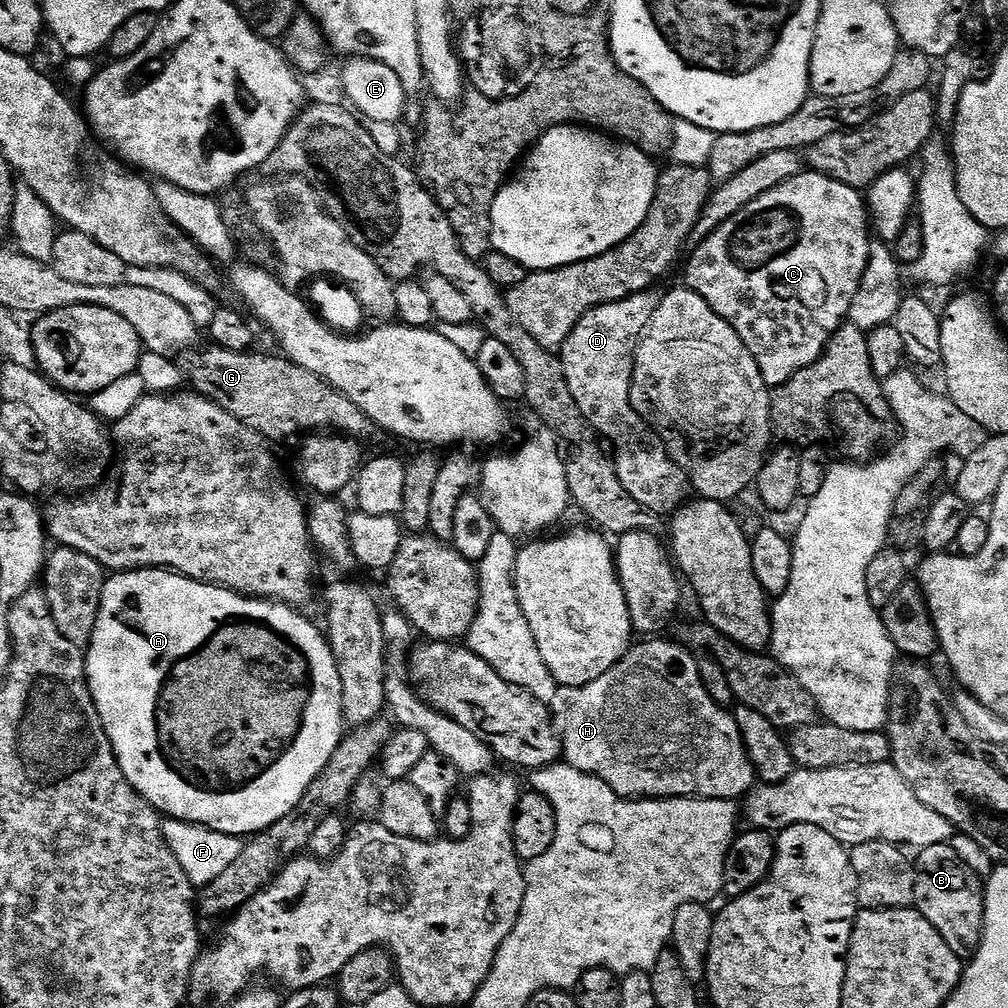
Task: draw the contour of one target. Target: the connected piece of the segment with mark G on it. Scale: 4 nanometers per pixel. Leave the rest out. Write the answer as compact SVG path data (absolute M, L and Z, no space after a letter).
M193 346L179 353L178 363L185 381L199 395L234 414L238 422L269 442L288 440L299 432L315 434L325 430L365 442L374 433L371 418L361 408L354 406L346 394L283 354L263 356L259 350L231 352L215 346L200 347Z

